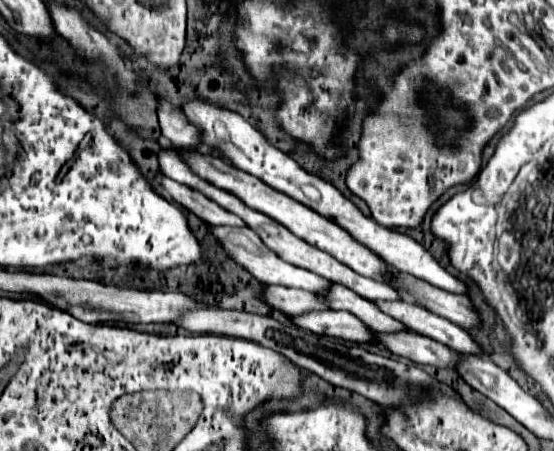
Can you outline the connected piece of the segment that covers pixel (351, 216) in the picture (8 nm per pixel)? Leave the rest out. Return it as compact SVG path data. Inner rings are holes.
M192 100L192 102L184 104L182 110L184 110L184 114L188 114L190 122L196 122L196 126L200 126L200 130L204 130L204 142L208 142L208 146L220 146L220 154L224 154L224 158L228 162L232 162L232 166L260 178L262 182L266 182L274 190L280 190L280 192L288 194L290 198L296 198L298 202L304 202L304 206L312 206L312 210L316 210L318 214L334 218L334 222L344 226L344 230L348 230L348 234L352 234L352 238L356 238L362 246L368 246L368 250L372 250L374 254L380 254L380 258L384 258L384 262L388 262L388 266L392 266L400 272L408 272L420 280L430 282L432 286L438 286L438 288L454 292L454 294L468 292L466 284L462 280L454 278L452 274L448 274L422 244L418 244L414 238L410 238L406 234L400 234L400 232L394 232L390 228L376 224L372 218L366 218L332 184L324 182L322 178L318 178L314 174L308 174L288 154L284 154L282 150L268 144L268 140L250 122L246 122L240 114L230 112L226 108L206 104L202 100Z

